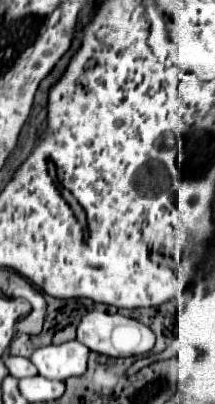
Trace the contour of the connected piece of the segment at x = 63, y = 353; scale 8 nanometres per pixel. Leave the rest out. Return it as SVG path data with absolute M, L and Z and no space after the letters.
M77 340L37 348L31 356L39 374L51 380L67 380L71 376L83 376L87 372L87 358L89 348Z

